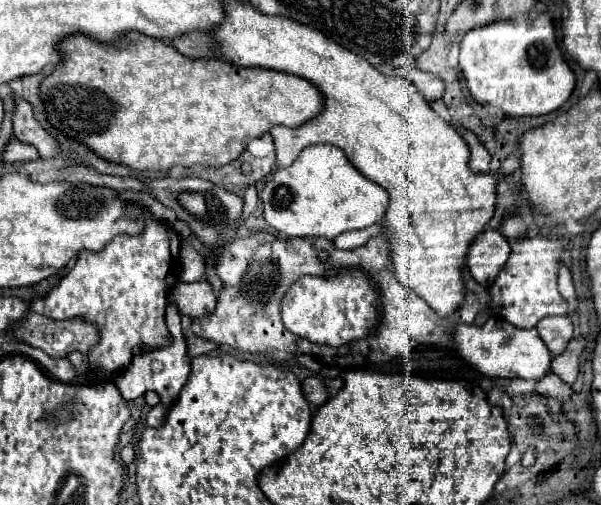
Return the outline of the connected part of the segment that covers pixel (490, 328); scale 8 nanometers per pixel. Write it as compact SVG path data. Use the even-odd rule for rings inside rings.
M489 318L485 326L467 326L455 324L451 330L453 344L461 360L465 360L477 372L491 376L491 378L523 378L523 380L539 380L549 372L551 366L551 353L543 344L541 336L535 328L519 330L505 320ZM507 336L507 340L505 340Z

